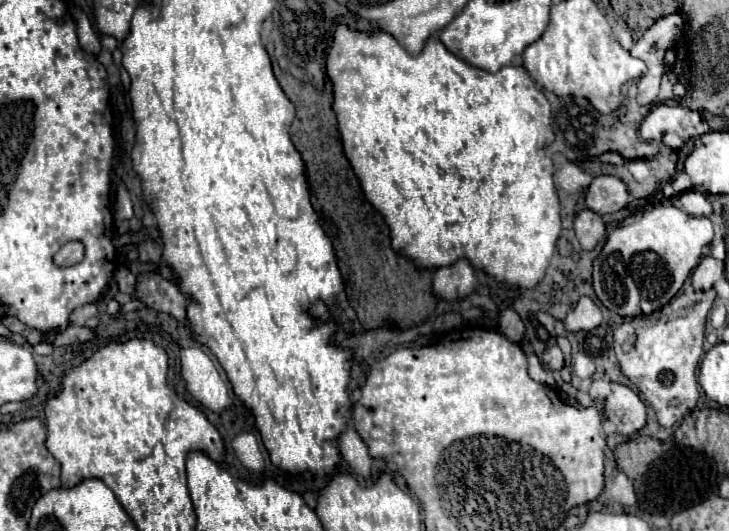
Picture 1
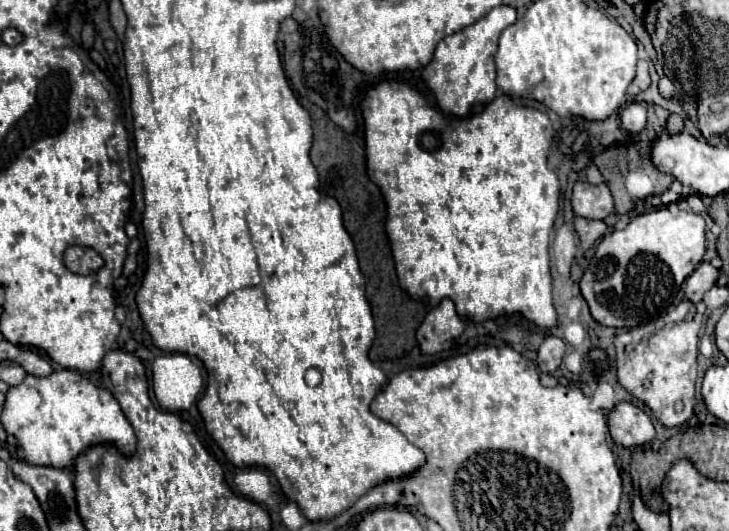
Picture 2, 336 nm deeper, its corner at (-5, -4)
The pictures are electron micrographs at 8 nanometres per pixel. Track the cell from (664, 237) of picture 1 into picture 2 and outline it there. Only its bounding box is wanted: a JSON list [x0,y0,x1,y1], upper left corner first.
[581,203,705,327]

